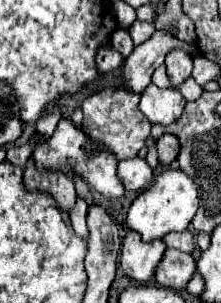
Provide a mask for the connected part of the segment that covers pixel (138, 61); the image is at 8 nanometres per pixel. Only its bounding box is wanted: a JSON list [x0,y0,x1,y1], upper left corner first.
[123,29,195,93]

